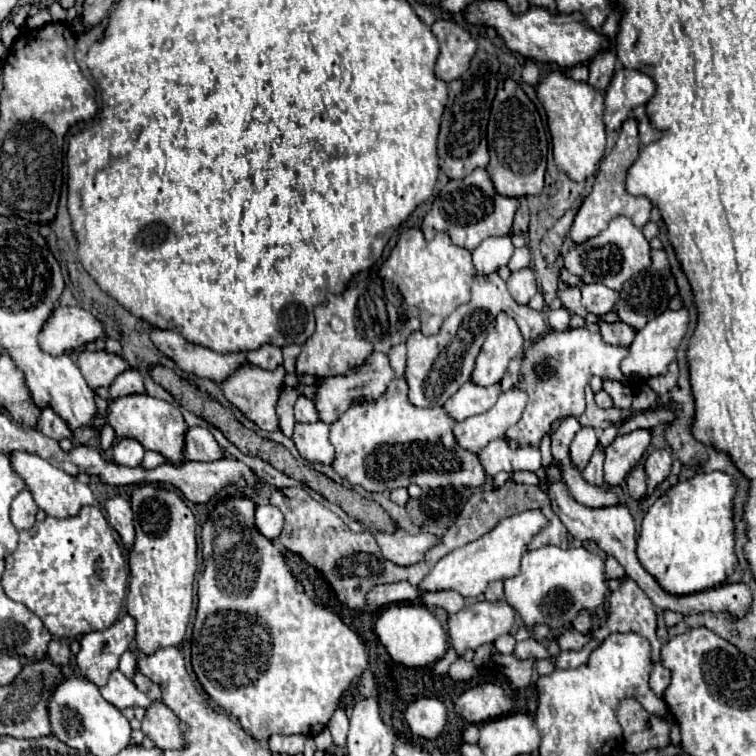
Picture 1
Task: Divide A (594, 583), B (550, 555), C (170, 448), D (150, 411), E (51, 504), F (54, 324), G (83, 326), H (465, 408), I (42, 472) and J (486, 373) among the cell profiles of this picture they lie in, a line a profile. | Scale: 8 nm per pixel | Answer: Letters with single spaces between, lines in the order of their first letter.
A B
C D
E I
F G
H
J

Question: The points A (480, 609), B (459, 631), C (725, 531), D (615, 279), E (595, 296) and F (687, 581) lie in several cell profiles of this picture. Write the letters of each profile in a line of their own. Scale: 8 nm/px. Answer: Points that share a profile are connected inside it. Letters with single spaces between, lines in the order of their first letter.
A B
C F
D
E

